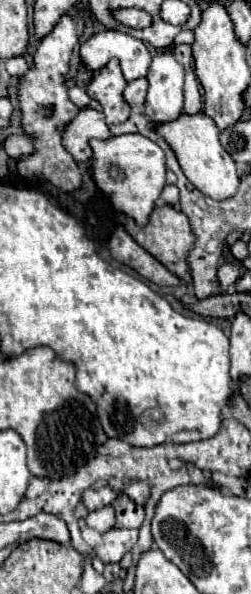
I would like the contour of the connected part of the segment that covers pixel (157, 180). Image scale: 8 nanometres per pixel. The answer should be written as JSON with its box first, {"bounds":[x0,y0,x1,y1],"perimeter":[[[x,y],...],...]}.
{"bounds":[90,133,166,225],"perimeter":[[[140,133],[118,135],[104,141],[92,139],[90,147],[94,151],[92,171],[96,185],[104,191],[104,195],[112,201],[116,211],[126,213],[138,225],[146,225],[148,217],[154,209],[156,199],[160,197],[166,185],[166,155],[164,151]]]}

